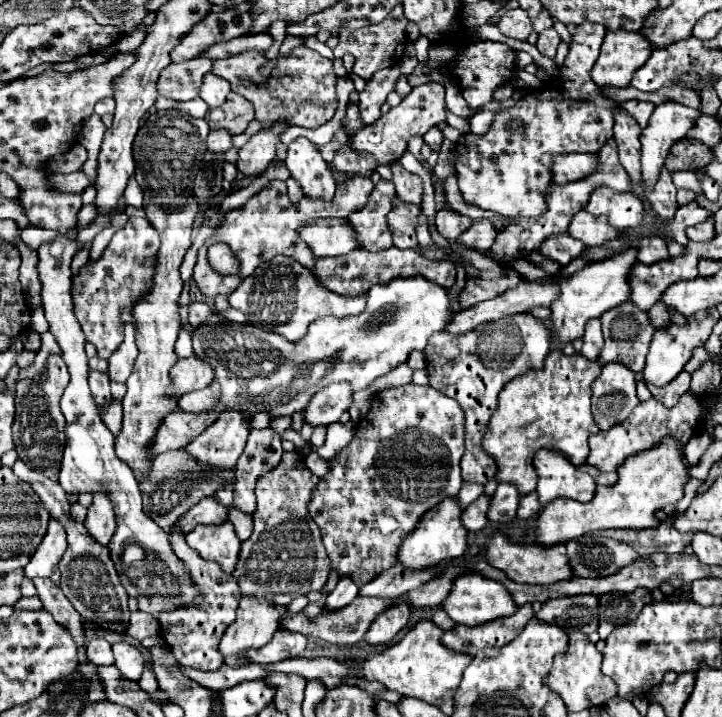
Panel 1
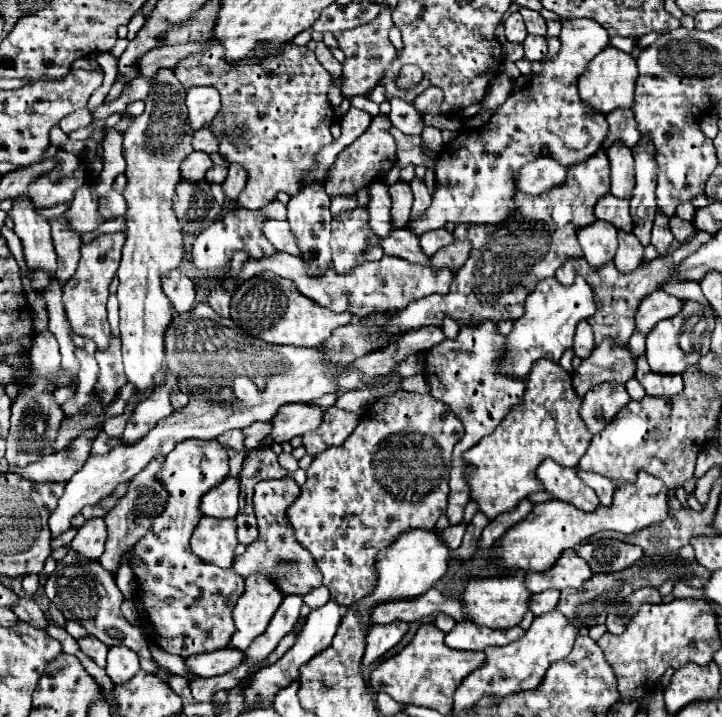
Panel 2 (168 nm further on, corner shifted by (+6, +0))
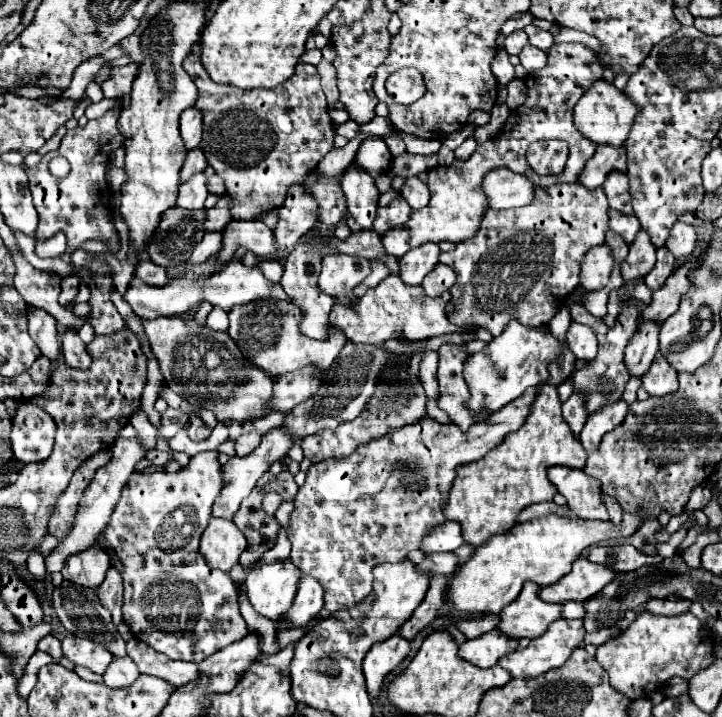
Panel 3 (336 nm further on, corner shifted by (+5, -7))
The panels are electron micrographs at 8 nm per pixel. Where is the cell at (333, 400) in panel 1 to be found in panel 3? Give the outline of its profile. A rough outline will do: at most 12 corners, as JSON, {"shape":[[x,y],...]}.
{"shape":[[274,427],[246,457],[222,467],[212,517],[232,519],[294,437]]}

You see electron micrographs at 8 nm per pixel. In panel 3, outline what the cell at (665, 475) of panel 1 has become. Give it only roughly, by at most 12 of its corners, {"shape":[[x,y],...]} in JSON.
{"shape":[[554,513],[476,547],[448,583],[466,615],[500,613],[524,581],[552,585],[586,547],[634,535]]}

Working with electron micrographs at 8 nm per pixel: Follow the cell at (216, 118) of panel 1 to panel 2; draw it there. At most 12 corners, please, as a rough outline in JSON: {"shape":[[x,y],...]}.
{"shape":[[209,124],[195,132],[193,148],[207,154],[217,152],[217,136]]}

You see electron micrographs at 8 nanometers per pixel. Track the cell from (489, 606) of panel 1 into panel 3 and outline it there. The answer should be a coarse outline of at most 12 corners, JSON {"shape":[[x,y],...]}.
{"shape":[[524,583],[502,609],[498,629],[534,639],[562,617],[562,605],[538,599],[540,587]]}

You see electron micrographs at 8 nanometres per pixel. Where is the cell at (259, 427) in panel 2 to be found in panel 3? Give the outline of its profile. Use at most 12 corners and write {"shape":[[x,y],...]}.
{"shape":[[258,431],[240,435],[236,441],[236,455],[252,453],[262,435]]}

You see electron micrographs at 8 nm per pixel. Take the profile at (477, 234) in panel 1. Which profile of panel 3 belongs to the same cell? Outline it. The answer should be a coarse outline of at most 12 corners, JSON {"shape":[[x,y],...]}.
{"shape":[[436,265],[422,283],[428,297],[438,297],[456,281],[448,265]]}

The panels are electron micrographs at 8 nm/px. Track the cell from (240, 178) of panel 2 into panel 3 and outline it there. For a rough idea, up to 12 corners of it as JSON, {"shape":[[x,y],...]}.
{"shape":[[230,197],[206,209],[204,231],[222,231],[232,221]]}

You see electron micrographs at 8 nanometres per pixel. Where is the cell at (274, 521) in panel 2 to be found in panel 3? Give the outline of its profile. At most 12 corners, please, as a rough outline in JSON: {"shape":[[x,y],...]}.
{"shape":[[276,493],[264,495],[264,511],[274,515],[282,499]]}

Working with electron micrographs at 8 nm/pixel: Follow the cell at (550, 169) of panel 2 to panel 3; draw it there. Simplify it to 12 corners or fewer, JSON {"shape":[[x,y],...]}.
{"shape":[[490,171],[482,191],[488,209],[522,207],[534,199],[530,179]]}

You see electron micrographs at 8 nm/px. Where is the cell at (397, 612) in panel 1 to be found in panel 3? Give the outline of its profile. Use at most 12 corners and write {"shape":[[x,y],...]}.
{"shape":[[390,637],[364,657],[368,695],[408,657],[410,643]]}

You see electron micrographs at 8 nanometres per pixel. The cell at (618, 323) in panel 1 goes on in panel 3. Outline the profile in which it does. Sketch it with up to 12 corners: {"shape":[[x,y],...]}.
{"shape":[[582,393],[562,405],[562,417],[570,423],[574,437],[586,423],[586,409]]}

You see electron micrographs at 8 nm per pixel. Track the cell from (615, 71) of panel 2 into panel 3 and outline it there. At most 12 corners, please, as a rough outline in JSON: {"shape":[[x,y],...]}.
{"shape":[[596,81],[574,125],[596,145],[622,147],[636,105]]}

